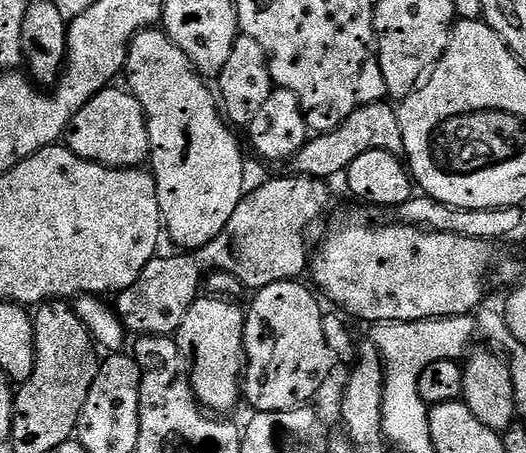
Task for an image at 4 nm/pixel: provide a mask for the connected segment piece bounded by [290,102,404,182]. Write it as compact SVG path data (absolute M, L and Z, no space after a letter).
M388 102L362 106L346 118L342 126L338 126L329 132L313 135L307 144L298 150L298 154L292 157L291 167L302 176L311 176L313 180L331 181L331 176L347 173L350 162L361 154L370 150L386 150L397 154L403 153L402 126L400 114L395 107L391 108Z

